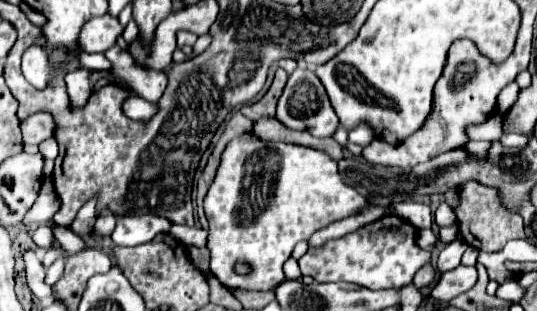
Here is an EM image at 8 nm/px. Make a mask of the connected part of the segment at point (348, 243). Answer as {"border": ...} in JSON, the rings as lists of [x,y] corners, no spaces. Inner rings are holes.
{"border":[[[394,215],[368,223],[344,237],[330,239],[320,247],[310,247],[300,257],[302,275],[310,275],[320,283],[348,281],[368,289],[400,289],[412,283],[416,271],[430,263],[430,253],[416,245],[418,229]]]}

